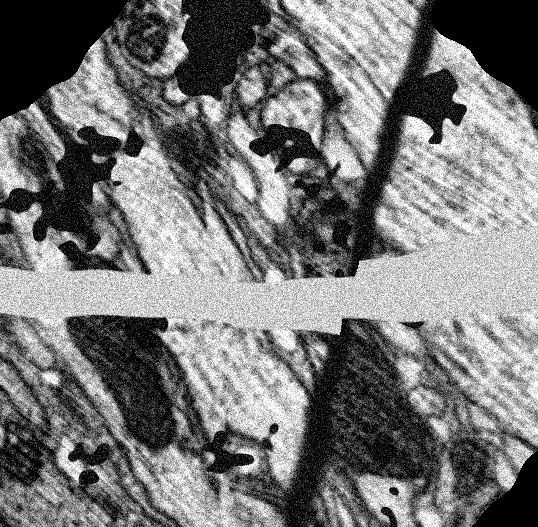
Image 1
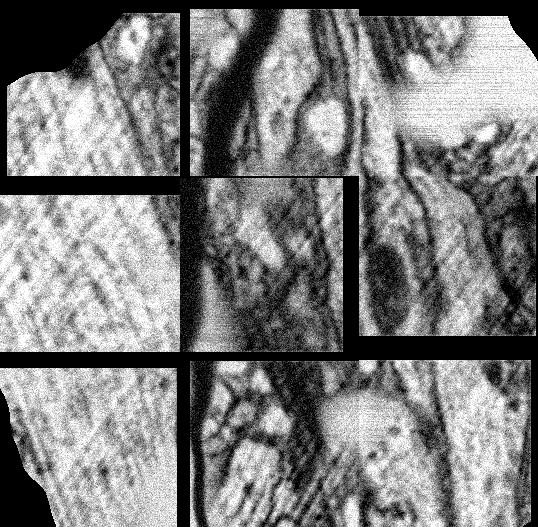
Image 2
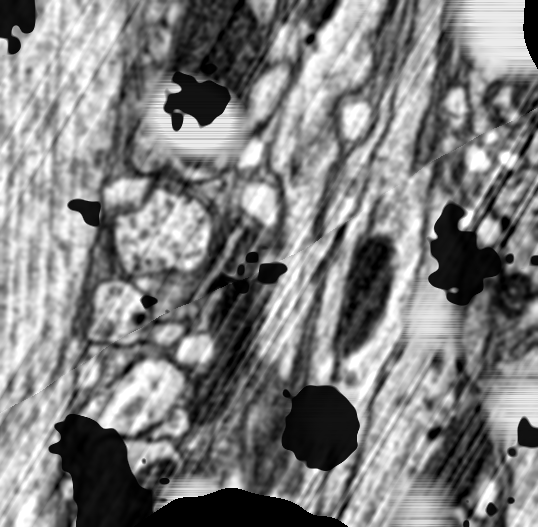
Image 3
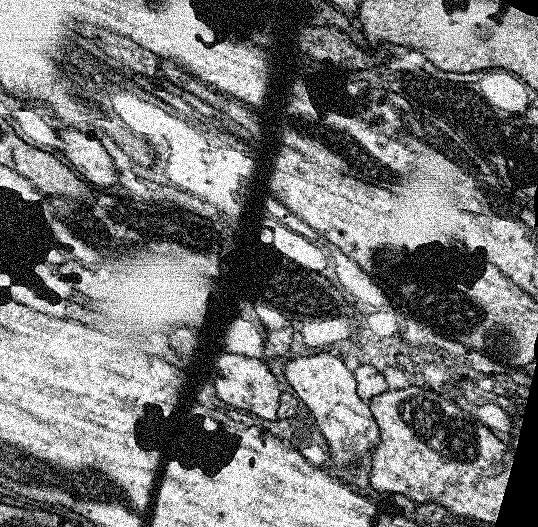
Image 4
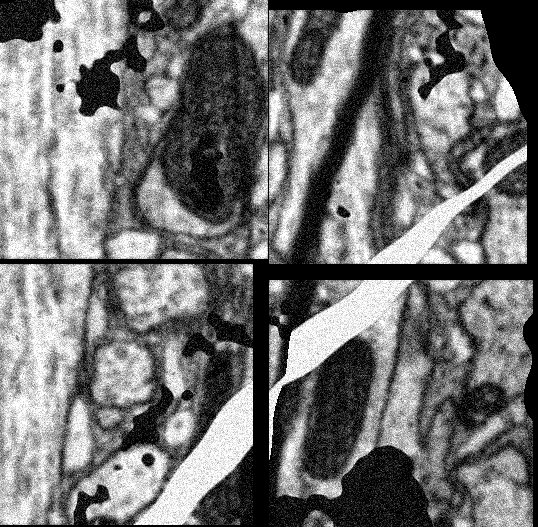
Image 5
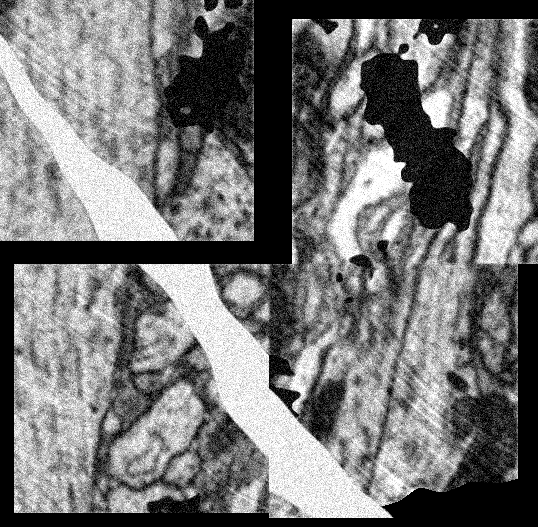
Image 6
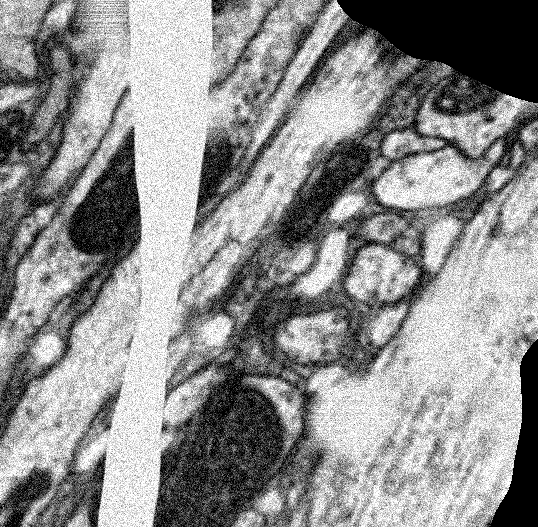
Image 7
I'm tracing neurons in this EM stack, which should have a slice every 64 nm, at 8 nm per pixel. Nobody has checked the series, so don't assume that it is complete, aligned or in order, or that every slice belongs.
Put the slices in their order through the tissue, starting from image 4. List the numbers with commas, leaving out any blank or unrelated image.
4, 6, 2, 3, 5, 7, 1

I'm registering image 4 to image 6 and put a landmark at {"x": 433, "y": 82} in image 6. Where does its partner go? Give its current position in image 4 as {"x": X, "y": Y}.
{"x": 101, "y": 96}

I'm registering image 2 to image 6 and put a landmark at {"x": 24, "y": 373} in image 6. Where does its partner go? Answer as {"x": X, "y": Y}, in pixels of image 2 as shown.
{"x": 118, "y": 491}

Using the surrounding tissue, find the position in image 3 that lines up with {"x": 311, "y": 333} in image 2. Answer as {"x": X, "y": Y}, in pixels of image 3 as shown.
{"x": 300, "y": 303}

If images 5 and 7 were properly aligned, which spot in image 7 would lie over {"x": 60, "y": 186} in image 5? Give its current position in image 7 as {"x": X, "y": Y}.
{"x": 367, "y": 459}

